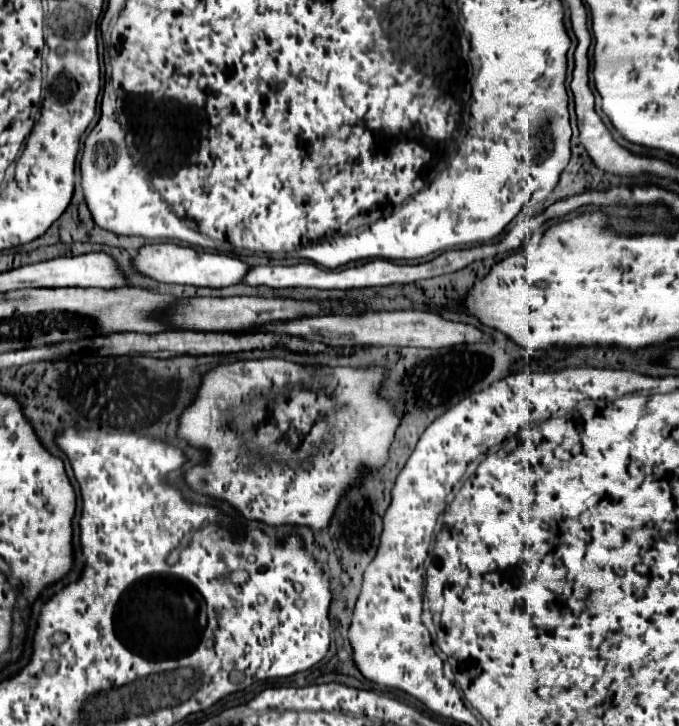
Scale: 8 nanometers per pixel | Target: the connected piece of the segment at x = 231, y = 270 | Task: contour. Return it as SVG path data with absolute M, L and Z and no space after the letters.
M148 244L140 248L138 256L134 258L138 272L168 284L190 284L190 286L210 286L210 288L226 288L244 282L244 274L252 268L250 264L242 262L240 258L216 252L198 252L188 246L178 244Z

